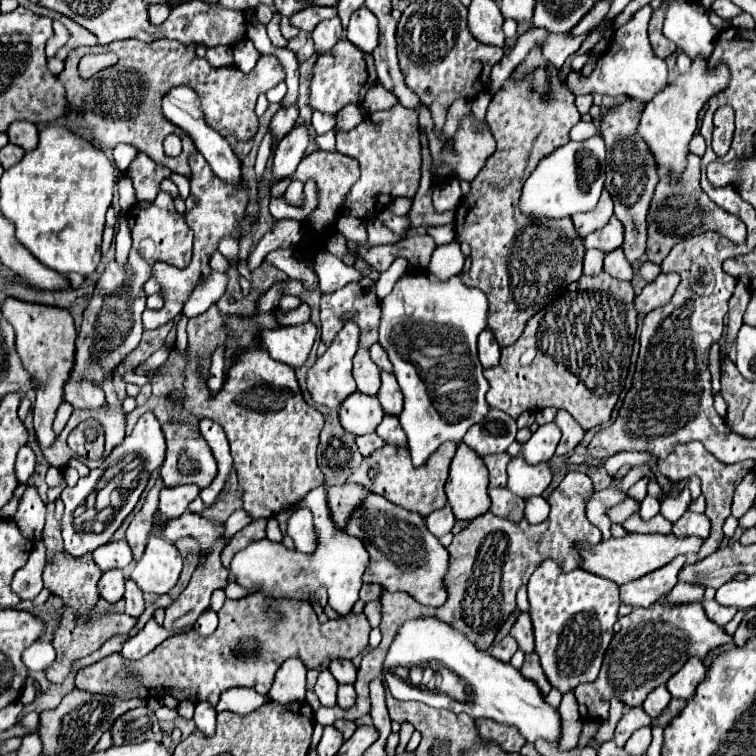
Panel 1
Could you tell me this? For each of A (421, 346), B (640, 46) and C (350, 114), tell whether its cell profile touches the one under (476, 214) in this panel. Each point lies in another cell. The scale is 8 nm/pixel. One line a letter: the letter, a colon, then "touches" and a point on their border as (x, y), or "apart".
A: touches (484, 296)
B: touches (568, 88)
C: apart

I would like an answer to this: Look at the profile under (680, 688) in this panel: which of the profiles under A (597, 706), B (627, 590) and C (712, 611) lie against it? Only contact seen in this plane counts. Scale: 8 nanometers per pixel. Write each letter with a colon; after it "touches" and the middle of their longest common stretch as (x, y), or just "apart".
A: touches (682, 665)
B: apart
C: apart

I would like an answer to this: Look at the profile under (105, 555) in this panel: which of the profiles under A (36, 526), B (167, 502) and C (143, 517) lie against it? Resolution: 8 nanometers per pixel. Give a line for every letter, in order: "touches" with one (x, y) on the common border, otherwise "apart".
A: apart
B: apart
C: touches (129, 547)

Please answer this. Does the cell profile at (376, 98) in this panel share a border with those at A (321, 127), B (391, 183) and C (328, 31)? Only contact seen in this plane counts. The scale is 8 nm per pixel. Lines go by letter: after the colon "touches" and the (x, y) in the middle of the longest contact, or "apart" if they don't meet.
A: apart
B: touches (381, 110)
C: apart

